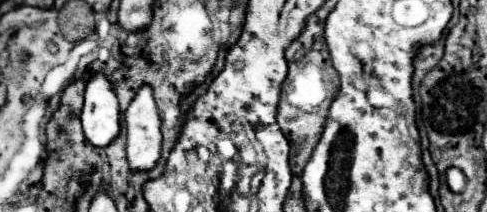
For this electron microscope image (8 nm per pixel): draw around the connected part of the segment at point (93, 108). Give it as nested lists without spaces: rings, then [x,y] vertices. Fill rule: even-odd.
[[[103,72],[91,76],[85,88],[81,124],[93,146],[107,146],[119,134],[119,104],[109,78]]]

